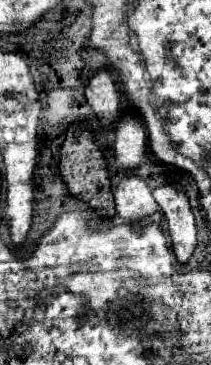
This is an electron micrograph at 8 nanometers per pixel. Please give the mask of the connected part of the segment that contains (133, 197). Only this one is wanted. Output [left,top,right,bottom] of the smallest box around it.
[113,175,159,221]

